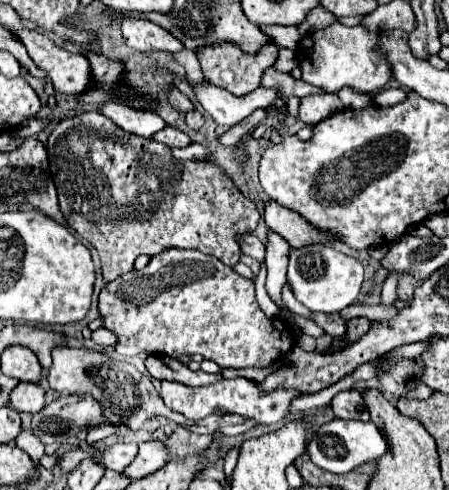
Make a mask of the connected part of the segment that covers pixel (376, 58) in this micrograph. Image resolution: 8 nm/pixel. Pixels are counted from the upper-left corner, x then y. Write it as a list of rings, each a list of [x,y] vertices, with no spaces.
[[[338,21],[302,37],[296,49],[302,79],[328,93],[338,93],[344,85],[360,93],[378,93],[392,77],[392,65],[388,63],[384,51],[378,49],[378,39],[380,33],[372,33],[364,25],[346,27]]]

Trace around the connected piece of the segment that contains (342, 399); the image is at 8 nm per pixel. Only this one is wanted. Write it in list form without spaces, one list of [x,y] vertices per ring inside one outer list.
[[[348,389],[348,391],[338,393],[330,405],[332,405],[334,417],[338,417],[338,419],[358,419],[358,421],[370,419],[364,399],[362,399],[362,393],[356,389]]]

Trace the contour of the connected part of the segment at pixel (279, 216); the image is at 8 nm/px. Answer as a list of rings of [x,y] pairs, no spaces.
[[[268,201],[264,205],[264,221],[266,225],[282,235],[290,247],[306,247],[314,243],[344,243],[338,235],[330,231],[322,231],[302,219],[302,215],[290,211],[288,207],[282,207],[276,201]]]

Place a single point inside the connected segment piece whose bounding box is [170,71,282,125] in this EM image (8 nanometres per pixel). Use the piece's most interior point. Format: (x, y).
(224, 107)

